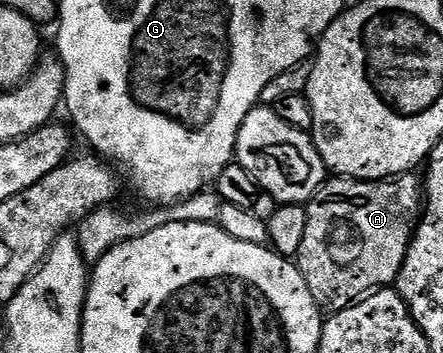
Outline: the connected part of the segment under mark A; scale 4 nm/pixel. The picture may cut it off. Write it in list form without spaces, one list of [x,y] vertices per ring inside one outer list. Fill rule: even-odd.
[[[399,174],[385,180],[331,178],[324,183],[321,195],[306,205],[306,210],[305,238],[297,257],[299,273],[309,286],[309,294],[324,309],[350,308],[364,293],[370,294],[398,281],[421,212],[421,180],[415,174]]]

